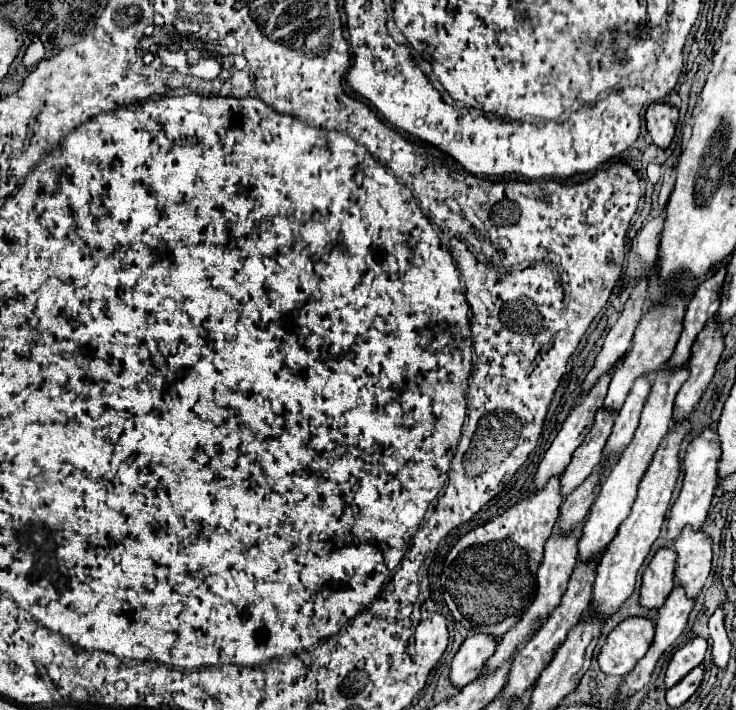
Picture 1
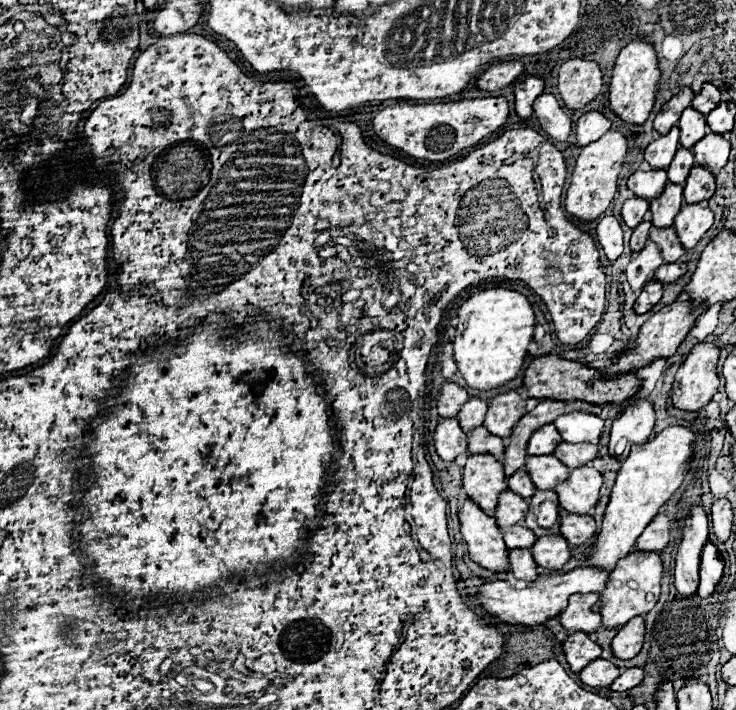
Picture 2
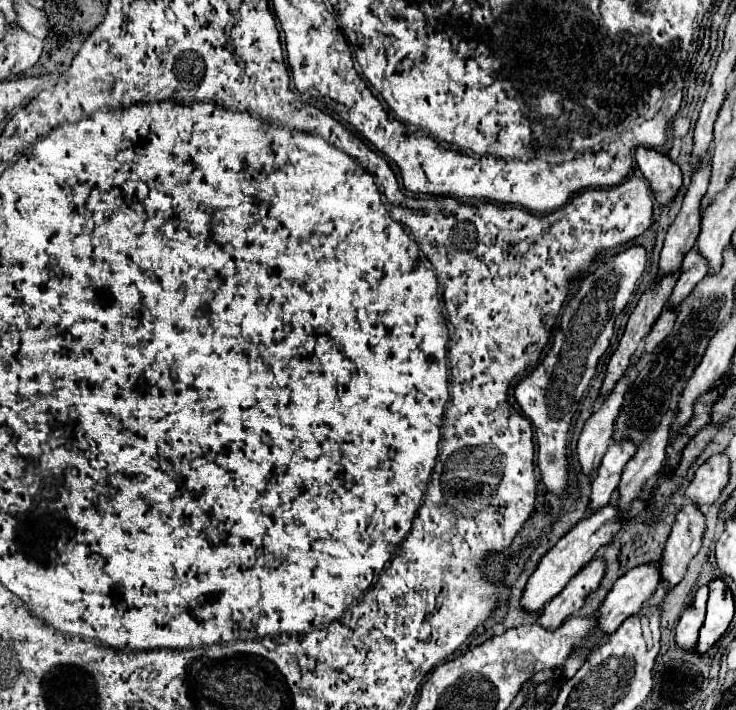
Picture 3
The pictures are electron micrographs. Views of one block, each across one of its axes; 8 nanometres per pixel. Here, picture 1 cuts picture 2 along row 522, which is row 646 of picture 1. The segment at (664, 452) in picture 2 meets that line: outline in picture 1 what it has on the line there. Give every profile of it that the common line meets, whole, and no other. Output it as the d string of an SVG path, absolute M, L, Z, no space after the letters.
M626 618L620 622L606 638L598 664L604 674L626 676L632 672L636 662L648 652L648 644L652 644L654 620L648 618Z

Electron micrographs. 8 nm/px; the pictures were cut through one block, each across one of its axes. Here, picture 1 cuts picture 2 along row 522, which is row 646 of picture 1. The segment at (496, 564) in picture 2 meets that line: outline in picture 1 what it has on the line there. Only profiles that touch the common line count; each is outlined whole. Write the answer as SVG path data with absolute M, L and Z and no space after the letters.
M474 634L466 638L452 660L450 682L460 688L474 682L480 676L486 660L494 654L496 644L498 644L498 638L488 634Z

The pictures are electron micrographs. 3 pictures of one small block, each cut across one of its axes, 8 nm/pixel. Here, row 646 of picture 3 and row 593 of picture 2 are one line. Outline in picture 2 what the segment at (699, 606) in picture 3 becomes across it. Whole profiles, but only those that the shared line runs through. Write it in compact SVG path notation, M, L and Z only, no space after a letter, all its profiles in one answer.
M690 506L690 514L682 522L682 540L676 552L676 590L680 594L696 594L698 590L698 570L700 552L708 540L706 512L702 506Z

